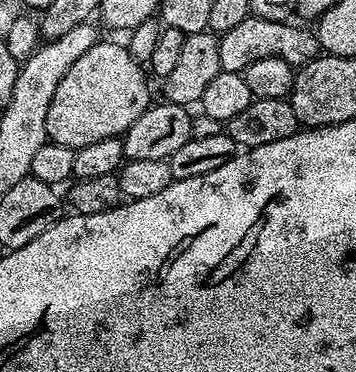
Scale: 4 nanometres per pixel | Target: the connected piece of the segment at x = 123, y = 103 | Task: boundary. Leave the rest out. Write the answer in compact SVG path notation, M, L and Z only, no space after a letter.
M124 43L93 44L91 50L87 50L87 54L83 54L83 58L79 58L79 62L75 62L67 74L63 74L59 86L55 86L55 98L51 98L51 106L47 106L46 137L52 143L74 150L91 146L91 142L103 142L103 138L124 137L127 129L149 109L151 103L144 71L146 69L137 62Z

